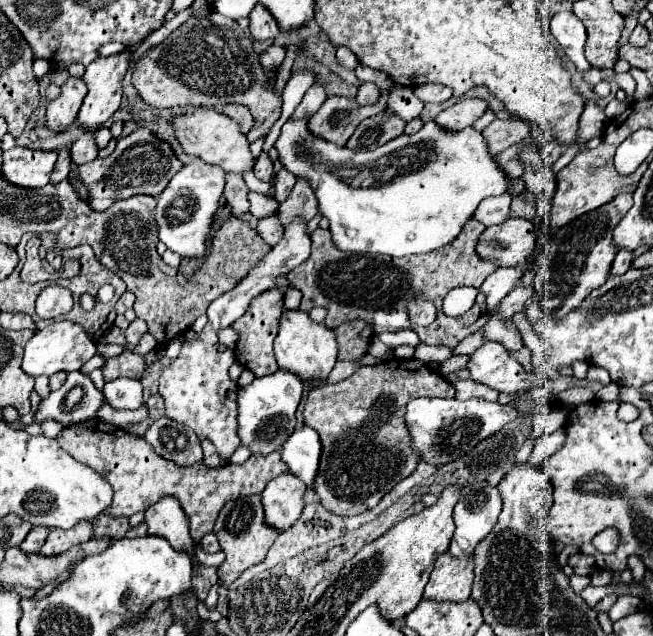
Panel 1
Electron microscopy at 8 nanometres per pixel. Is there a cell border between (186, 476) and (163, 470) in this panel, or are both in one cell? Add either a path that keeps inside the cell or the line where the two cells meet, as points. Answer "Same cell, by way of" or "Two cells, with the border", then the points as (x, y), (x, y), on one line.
Same cell, by way of (178, 471)

